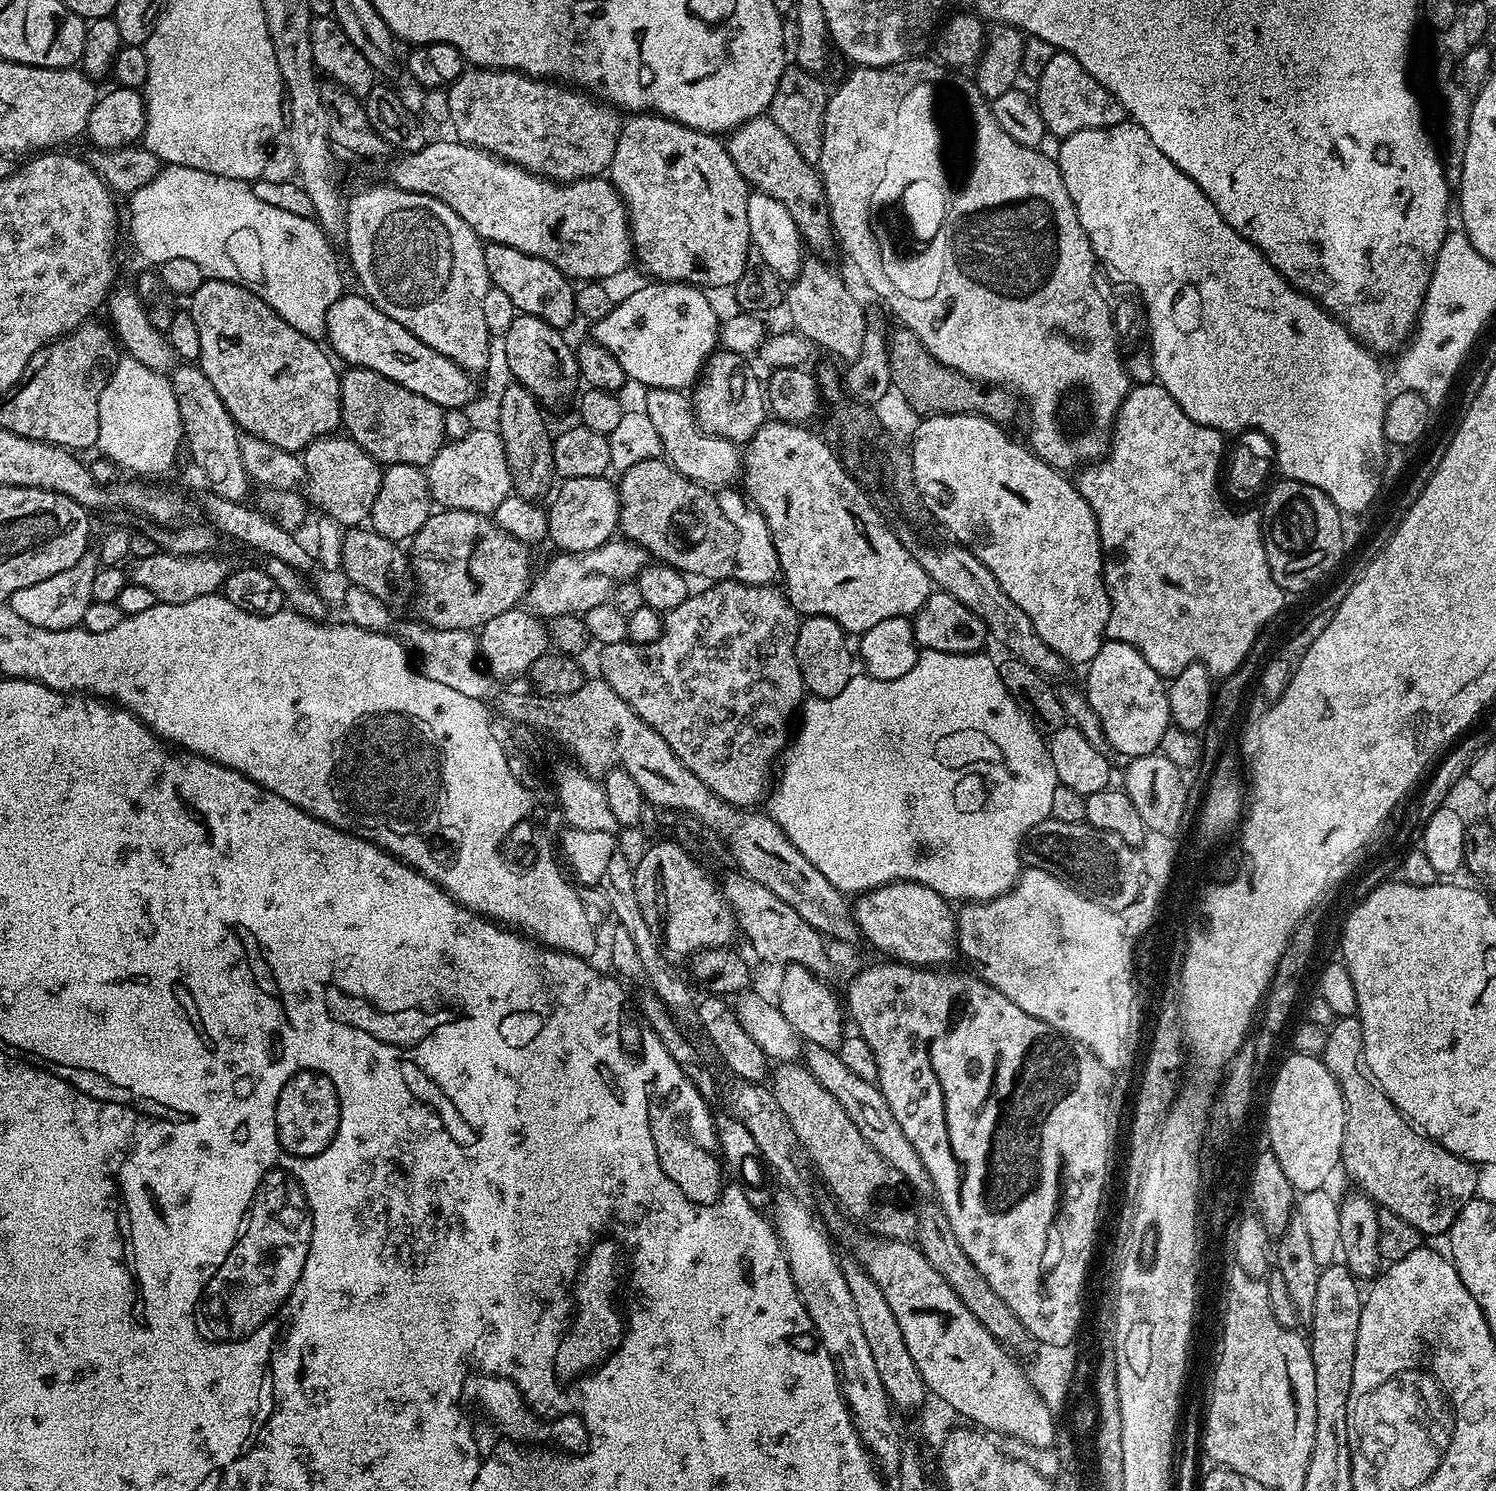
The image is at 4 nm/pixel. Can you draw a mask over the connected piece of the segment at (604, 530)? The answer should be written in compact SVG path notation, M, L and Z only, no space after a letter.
M607 475L595 476L594 478L570 478L561 483L557 490L552 505L547 505L548 534L547 539L557 544L561 553L566 552L589 552L598 546L602 546L607 540L617 535L619 524L619 494L617 485L608 481Z

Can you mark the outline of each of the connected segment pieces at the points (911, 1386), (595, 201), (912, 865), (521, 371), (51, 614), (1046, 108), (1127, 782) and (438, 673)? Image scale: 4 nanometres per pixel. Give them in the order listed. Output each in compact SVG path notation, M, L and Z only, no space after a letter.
M855 1259L844 1260L841 1263L841 1270L845 1276L846 1284L852 1292L864 1337L866 1337L880 1380L882 1380L885 1392L889 1396L889 1401L897 1409L898 1407L904 1410L913 1409L912 1411L919 1409L927 1396L924 1380L918 1374L917 1367L914 1366L914 1360L906 1347L902 1330L899 1329L898 1320L894 1317L893 1310L887 1305L885 1295L882 1294L878 1284L866 1274L864 1268Z
M455 138L435 140L433 139L425 144L422 150L410 152L399 157L400 161L393 166L392 177L390 177L391 183L395 187L405 188L407 192L413 192L414 194L433 196L438 198L438 202L446 202L446 206L450 206L450 210L454 210L454 214L458 214L462 218L462 222L466 222L475 230L481 241L489 244L514 246L514 250L522 250L526 254L534 254L538 258L550 262L563 276L569 277L576 282L601 282L608 275L615 274L633 263L634 249L632 247L632 232L628 228L628 211L624 209L624 201L620 199L611 180L600 176L592 176L589 180L557 182L549 180L546 176L535 176L525 168L519 168L517 164L511 164L509 160L502 160L499 156L494 156L491 152L487 152L484 148L476 147L475 144L461 144Z
M924 650L917 655L914 670L910 670L910 674L902 674L902 678L879 680L867 674L854 674L850 682L846 682L842 694L834 694L834 698L809 695L805 699L798 713L794 739L782 756L784 769L781 772L779 769L778 783L770 796L770 815L786 838L790 838L790 842L810 858L820 873L826 874L830 886L845 894L863 894L896 880L917 880L949 902L979 902L998 898L1016 885L1022 871L1020 846L1032 829L1051 817L1050 806L1054 803L1058 781L1045 737L1006 690L997 661L984 655L983 651L950 654Z
M518 314L514 322L510 322L510 330L506 330L502 337L511 379L526 386L526 390L530 390L530 394L544 406L570 399L580 380L573 345L568 345L564 336L561 329L542 322L542 318Z
M89 548L69 569L62 570L61 573L54 574L43 582L16 590L8 601L9 611L25 619L35 628L60 630L79 627L84 621L86 610L94 601L94 577L99 567L101 567L99 551Z
M1059 50L1050 58L1046 70L1034 81L1034 99L1038 110L1042 114L1042 122L1049 133L1056 138L1063 138L1070 134L1078 134L1078 130L1091 128L1109 128L1125 123L1126 113L1115 96L1103 88L1097 80L1090 78L1086 70L1070 54Z
M1159 750L1145 756L1131 757L1125 764L1128 765L1124 768L1122 791L1128 795L1130 802L1134 802L1145 829L1179 837L1180 827L1184 824L1184 811L1188 808L1185 773Z
M420 620L406 622L398 631L399 637L411 648L417 650L424 665L422 671L424 676L439 682L442 686L453 687L470 698L485 699L488 697L493 679L478 667L478 640L477 637L467 629L462 631L442 630L430 627Z

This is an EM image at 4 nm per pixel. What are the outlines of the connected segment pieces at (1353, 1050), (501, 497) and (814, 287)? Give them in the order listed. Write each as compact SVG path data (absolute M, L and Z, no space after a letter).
M1356 1016L1339 1017L1330 1028L1326 1038L1326 1050L1322 1057L1324 1064L1334 1074L1338 1086L1342 1090L1344 1099L1344 1113L1346 1126L1342 1138L1340 1164L1348 1171L1348 1176L1357 1184L1359 1191L1375 1201L1385 1212L1398 1214L1405 1222L1410 1222L1420 1231L1421 1237L1443 1237L1452 1227L1454 1218L1477 1195L1476 1172L1477 1165L1471 1164L1461 1156L1455 1156L1436 1143L1428 1139L1423 1132L1417 1130L1409 1120L1386 1098L1386 1094L1368 1075L1362 1061L1364 1059L1364 1039L1362 1026Z
M488 426L477 427L457 440L449 439L426 465L429 494L441 509L492 514L498 506L502 506L506 497L513 495L506 450L502 446L499 431Z
M805 259L804 265L795 280L786 288L786 309L792 319L791 327L806 338L810 338L817 349L833 352L843 362L851 362L862 354L862 346L866 338L866 318L864 317L865 305L860 305L860 300L844 285L844 280L824 260Z

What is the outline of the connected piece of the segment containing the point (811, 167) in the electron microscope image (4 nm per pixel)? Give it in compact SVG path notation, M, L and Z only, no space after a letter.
M770 116L756 117L740 125L727 137L726 147L744 180L757 191L770 194L790 211L801 239L812 249L826 250L834 244L832 217L824 183L817 167L799 154L794 142Z

